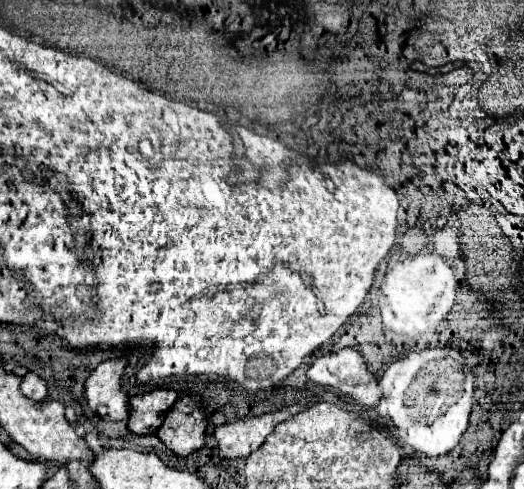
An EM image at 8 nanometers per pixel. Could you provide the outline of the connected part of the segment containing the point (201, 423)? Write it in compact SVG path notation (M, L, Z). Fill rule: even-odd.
M180 397L168 411L158 437L178 457L188 457L206 445L208 415L200 397Z

